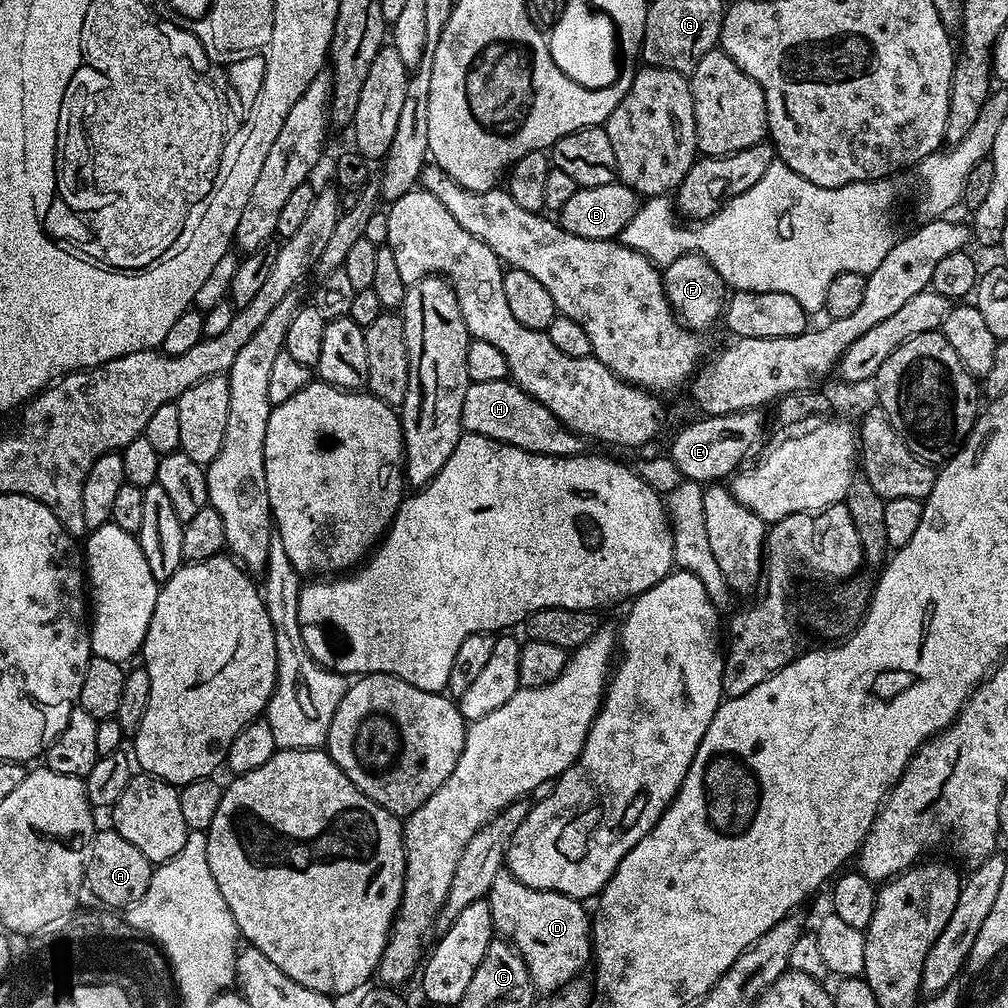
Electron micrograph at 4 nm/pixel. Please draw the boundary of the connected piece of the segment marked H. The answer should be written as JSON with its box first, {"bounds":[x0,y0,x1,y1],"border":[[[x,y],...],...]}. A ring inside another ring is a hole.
{"bounds":[461,379,585,456],"border":[[[511,379],[498,382],[471,383],[462,403],[461,429],[473,432],[510,446],[518,446],[534,454],[547,456],[578,456],[585,451],[585,437],[572,432],[542,402],[538,402],[526,390],[522,390]]]}

